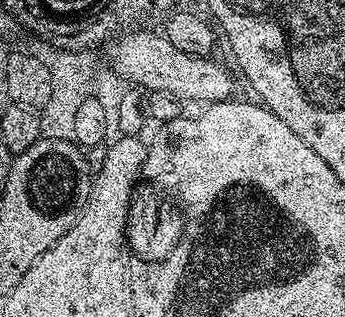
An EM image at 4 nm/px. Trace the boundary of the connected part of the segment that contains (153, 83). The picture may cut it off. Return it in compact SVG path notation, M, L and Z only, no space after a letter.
M135 37L135 40L123 45L119 54L123 70L129 73L135 80L143 81L139 88L152 89L153 91L169 91L179 101L201 101L200 104L208 105L213 102L226 101L232 96L231 77L218 65L211 61L210 56L195 57L193 54L185 54L173 45L166 45L163 41L152 37Z

